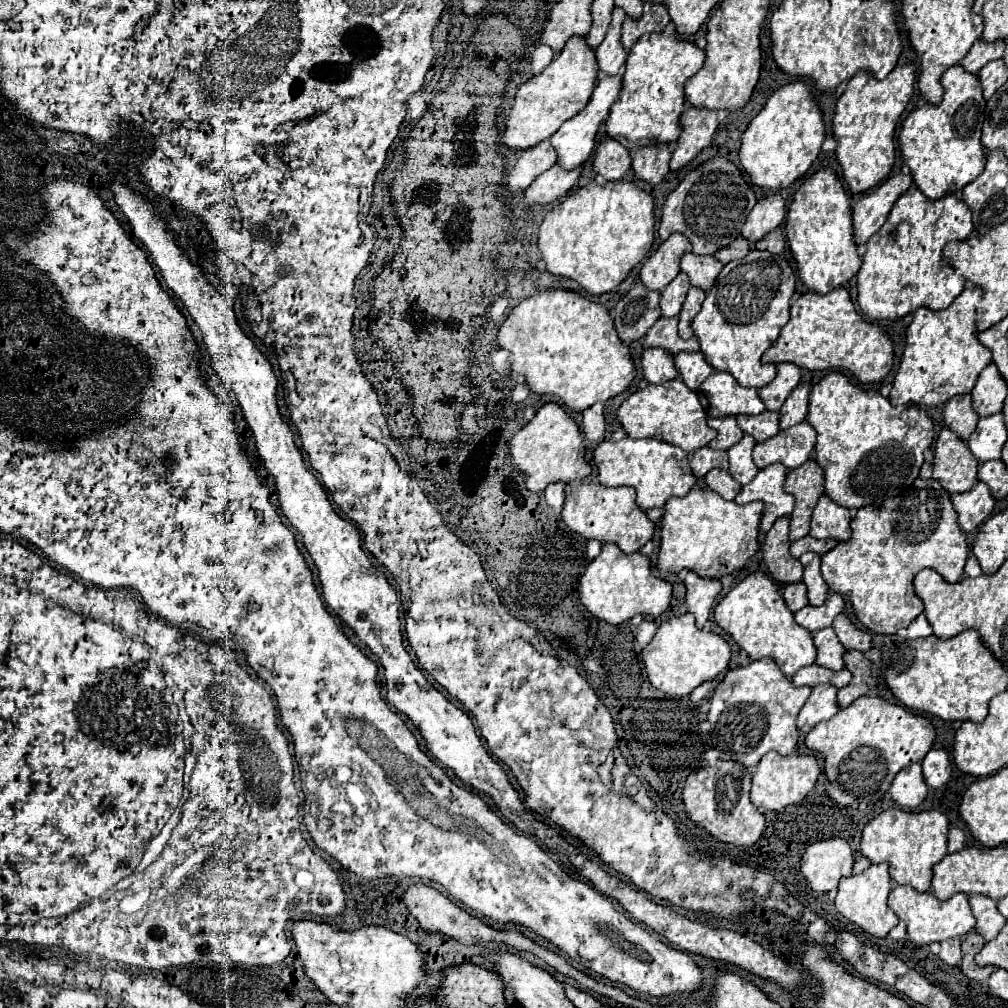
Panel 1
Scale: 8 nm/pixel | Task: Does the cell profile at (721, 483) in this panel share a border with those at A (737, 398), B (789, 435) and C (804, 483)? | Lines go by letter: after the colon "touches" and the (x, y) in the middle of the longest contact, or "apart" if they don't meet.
A: apart
B: apart
C: apart

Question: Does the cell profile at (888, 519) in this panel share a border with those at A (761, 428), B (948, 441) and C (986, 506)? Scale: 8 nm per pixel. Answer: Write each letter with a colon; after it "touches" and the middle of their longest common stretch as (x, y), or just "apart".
A: apart
B: touches (941, 484)
C: touches (956, 515)

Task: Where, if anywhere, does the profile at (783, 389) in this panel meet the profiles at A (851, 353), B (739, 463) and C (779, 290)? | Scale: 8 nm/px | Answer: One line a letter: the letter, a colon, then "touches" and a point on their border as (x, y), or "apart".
A: touches (789, 362)
B: apart
C: touches (771, 380)

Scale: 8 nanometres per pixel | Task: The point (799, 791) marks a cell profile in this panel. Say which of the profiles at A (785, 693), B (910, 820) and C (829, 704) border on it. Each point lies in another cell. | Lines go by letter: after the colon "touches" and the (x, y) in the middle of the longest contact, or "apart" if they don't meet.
A: touches (770, 751)
B: apart
C: apart

